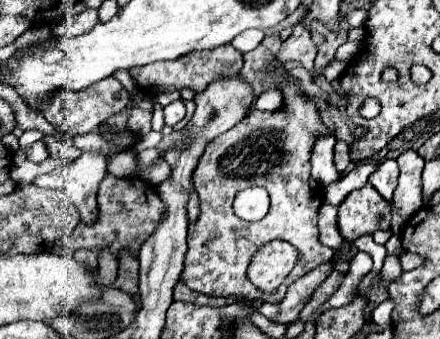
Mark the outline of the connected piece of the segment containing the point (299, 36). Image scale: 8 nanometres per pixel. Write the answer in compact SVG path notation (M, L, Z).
M301 21L293 27L293 35L287 41L283 41L281 49L277 51L277 55L275 55L277 63L267 65L265 69L267 69L267 73L273 73L283 63L295 59L295 61L301 61L307 71L313 71L313 61L315 61L317 51L319 51L317 45L311 41L309 31L303 27L303 21Z

